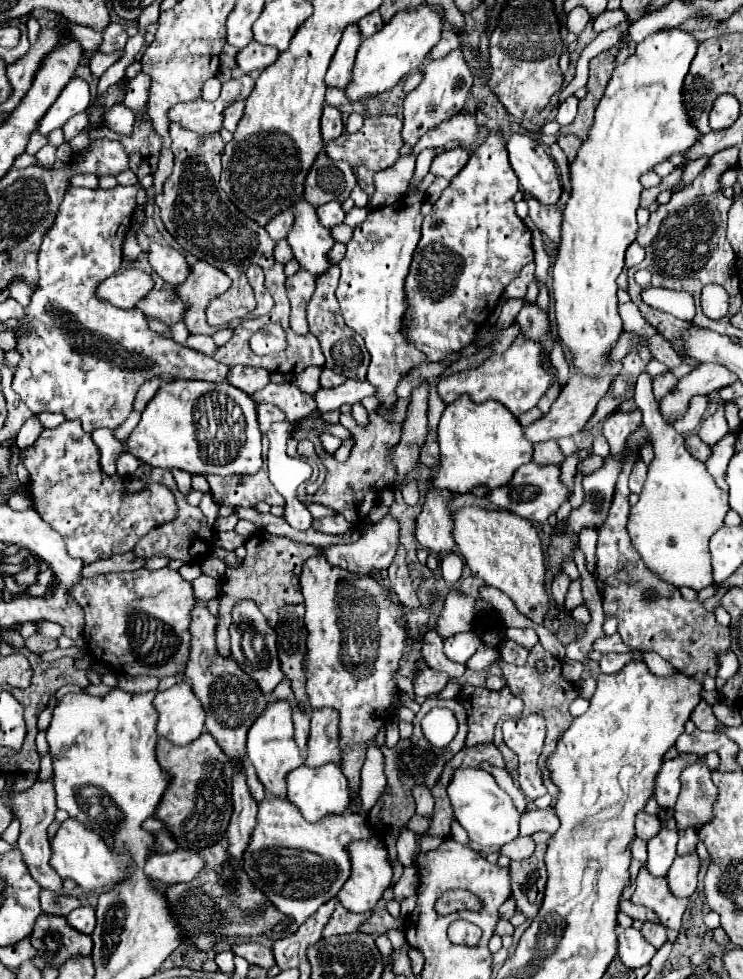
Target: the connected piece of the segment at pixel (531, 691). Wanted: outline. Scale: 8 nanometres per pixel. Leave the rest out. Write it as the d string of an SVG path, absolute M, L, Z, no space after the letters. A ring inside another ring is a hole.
M536 644L536 646L530 650L528 662L526 662L524 666L506 664L502 658L498 658L498 664L500 664L502 672L504 672L506 686L510 688L510 692L512 692L514 696L518 696L520 700L524 700L524 712L528 712L528 714L530 714L530 712L542 712L542 714L544 714L548 734L546 734L546 742L544 742L542 754L548 756L548 754L556 748L560 736L566 732L566 728L568 728L570 722L572 722L572 714L568 712L568 706L570 706L570 702L578 696L574 684L562 678L562 672L560 672L562 664L560 664L560 660L554 658L550 652L546 652L546 650L542 648L542 644ZM536 660L542 660L542 662L546 664L546 670L544 670L544 672L538 672L538 670L536 670Z

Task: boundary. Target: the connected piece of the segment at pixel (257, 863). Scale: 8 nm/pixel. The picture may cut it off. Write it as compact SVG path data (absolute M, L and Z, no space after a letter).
M266 796L258 804L256 822L250 844L242 856L242 868L252 884L262 890L280 912L294 916L298 924L308 920L326 900L334 898L350 876L346 844L372 836L364 814L332 814L318 822L306 822L290 802L276 796Z

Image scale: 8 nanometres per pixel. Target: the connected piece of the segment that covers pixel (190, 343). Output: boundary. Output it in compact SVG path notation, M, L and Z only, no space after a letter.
M204 334L190 336L190 338L186 340L186 346L188 346L188 348L192 348L192 350L202 352L202 354L206 354L206 356L212 356L212 354L214 354L214 350L218 348L218 346L214 344L212 336L204 336Z

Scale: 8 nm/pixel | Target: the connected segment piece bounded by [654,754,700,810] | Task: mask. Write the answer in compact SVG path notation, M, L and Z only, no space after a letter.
M680 754L674 760L664 760L662 772L658 772L656 780L656 802L664 810L672 810L680 792L680 772L686 768L686 764L698 762L698 754Z

